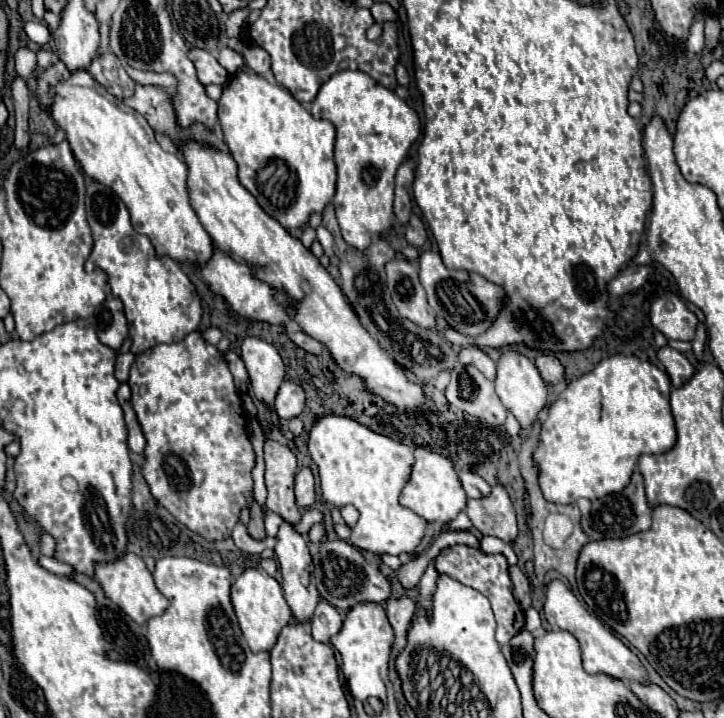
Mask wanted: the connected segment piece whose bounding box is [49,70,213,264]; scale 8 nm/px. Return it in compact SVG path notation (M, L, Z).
M87 70L71 72L69 78L51 86L51 98L51 120L65 132L83 172L115 190L131 214L131 226L153 242L157 254L191 264L209 260L213 240L189 204L187 166L179 156L161 148L149 122L107 92Z

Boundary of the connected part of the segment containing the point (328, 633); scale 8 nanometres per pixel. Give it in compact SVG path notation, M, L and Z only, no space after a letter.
M321 600L319 606L315 608L315 616L311 622L313 638L317 642L329 642L331 636L341 630L341 624L343 624L343 618L337 612L337 608L333 608L327 600Z

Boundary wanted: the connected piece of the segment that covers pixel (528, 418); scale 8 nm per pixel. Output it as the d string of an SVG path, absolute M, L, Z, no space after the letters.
M509 350L509 352L501 352L499 360L497 360L497 378L495 378L495 390L501 398L501 402L505 404L505 408L509 408L515 418L521 422L523 428L529 428L537 414L543 410L545 402L547 402L547 388L545 382L537 370L537 366L521 352Z

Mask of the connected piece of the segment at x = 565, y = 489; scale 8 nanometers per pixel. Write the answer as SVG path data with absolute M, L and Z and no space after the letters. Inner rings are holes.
M615 354L615 356L609 356L605 360L601 360L591 372L579 376L577 380L569 382L569 386L559 394L559 398L549 406L549 414L547 414L547 420L543 422L541 426L541 434L539 434L539 442L537 442L537 448L533 452L533 464L537 468L537 480L539 480L539 488L543 492L543 496L549 500L549 502L555 502L555 504L573 504L581 498L587 498L587 500L599 500L607 494L613 494L613 492L619 492L627 486L629 478L631 478L631 472L637 464L637 458L641 454L661 454L665 450L669 450L673 444L675 444L675 422L673 422L673 414L671 414L671 408L669 408L669 392L671 392L671 382L669 382L669 376L659 370L657 366L649 364L649 362L641 362L639 358L635 356L623 356L623 354ZM601 392L613 392L613 402L609 404L609 398L603 398Z

